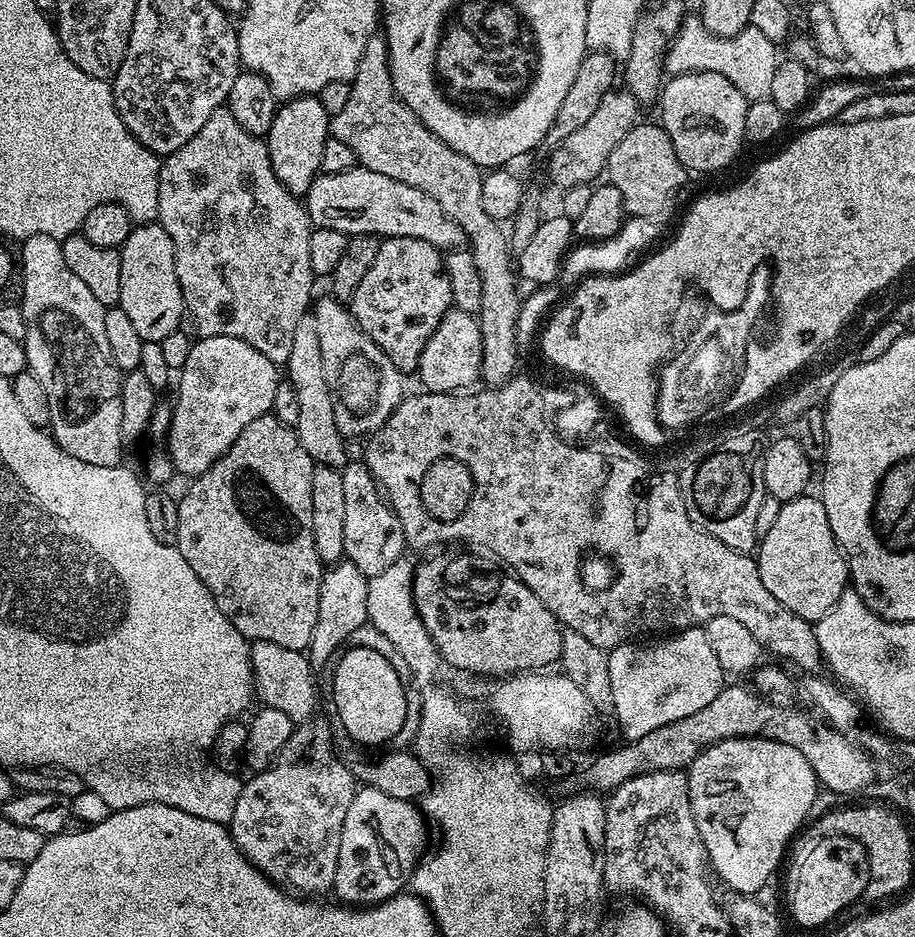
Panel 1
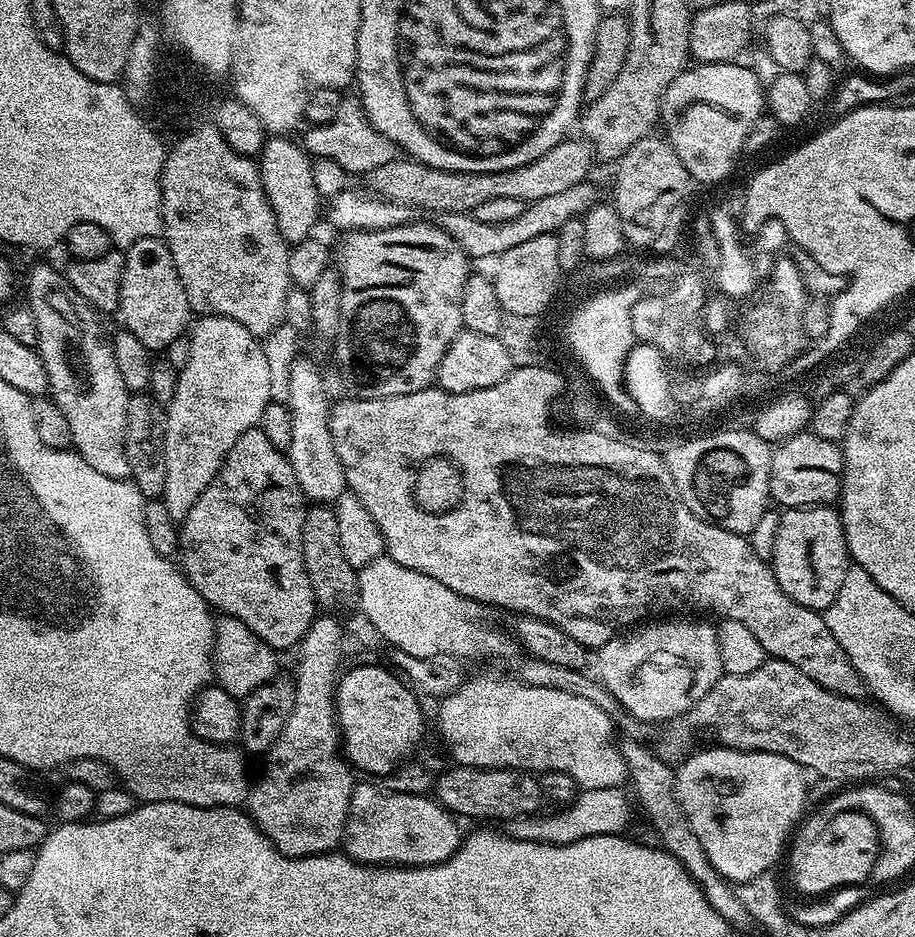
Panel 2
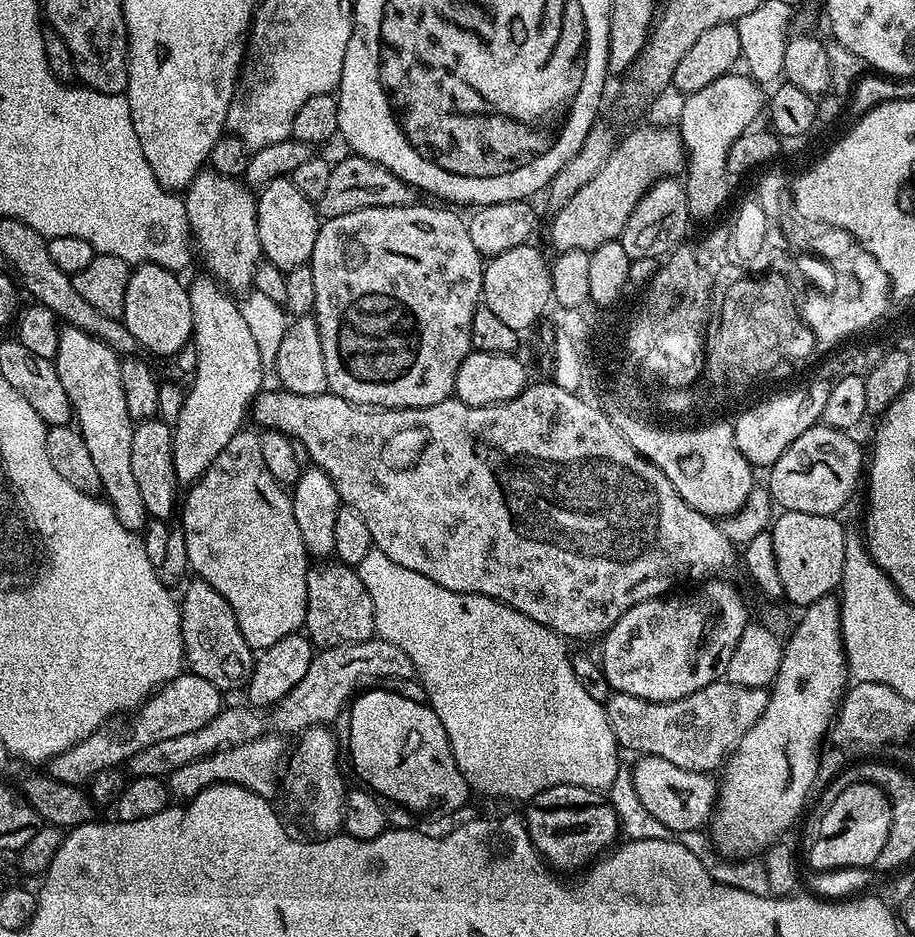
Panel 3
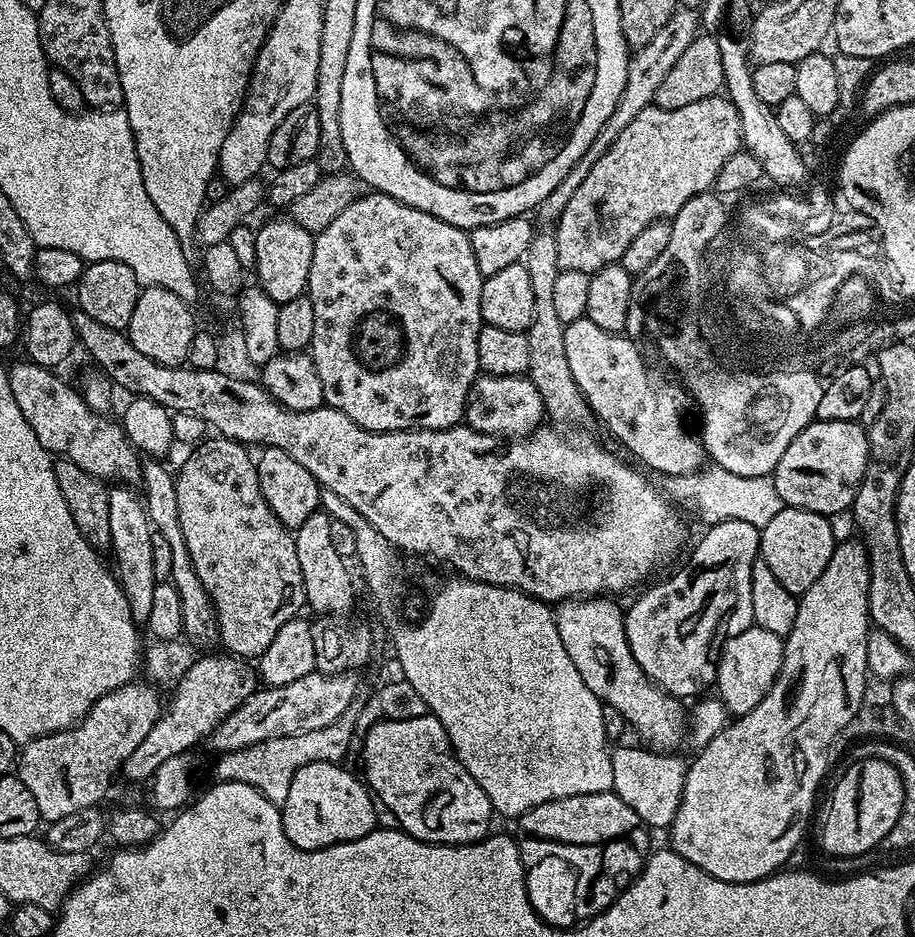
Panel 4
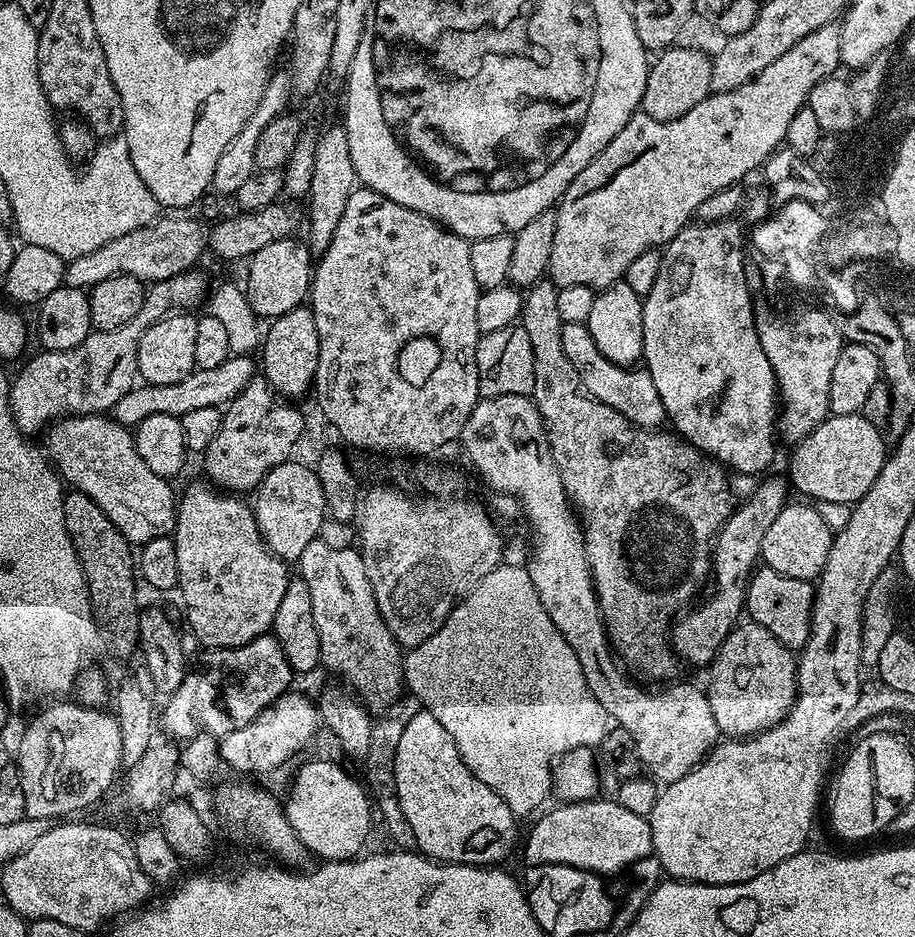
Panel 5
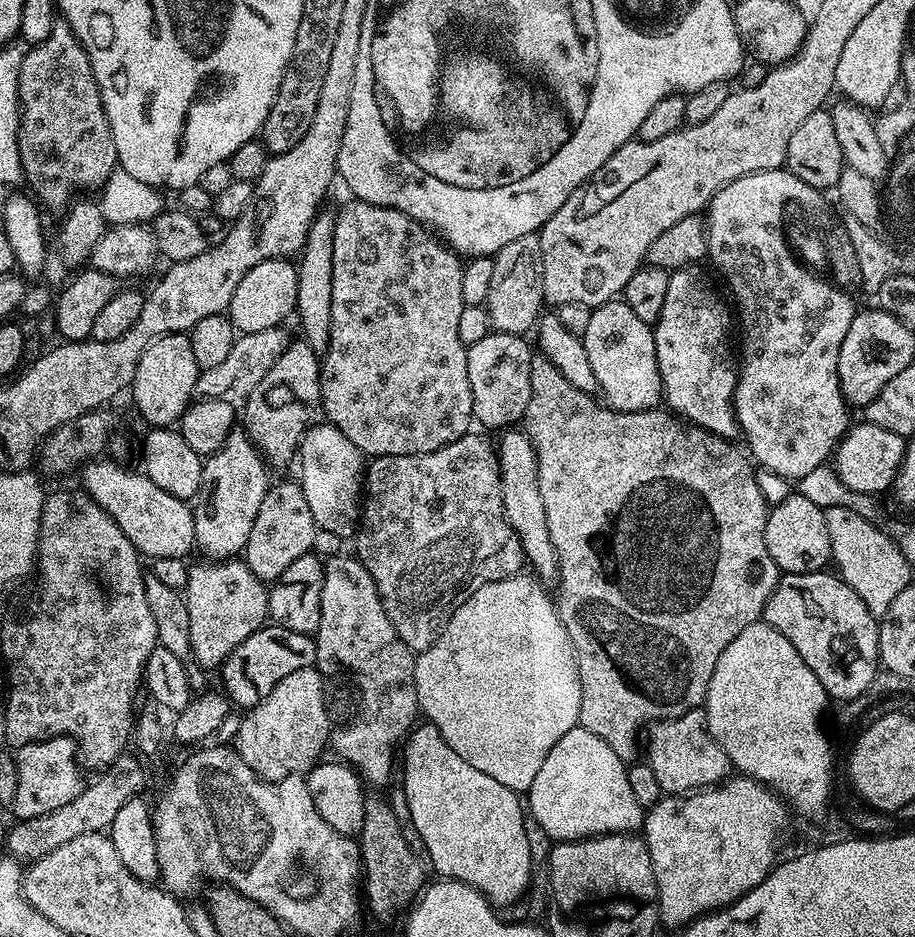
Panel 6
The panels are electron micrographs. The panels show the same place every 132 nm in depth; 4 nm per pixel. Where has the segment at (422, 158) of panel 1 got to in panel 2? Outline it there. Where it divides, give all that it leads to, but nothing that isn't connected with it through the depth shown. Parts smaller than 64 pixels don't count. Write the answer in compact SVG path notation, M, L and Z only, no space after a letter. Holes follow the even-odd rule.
M341 99L338 106L338 114L325 124L314 124L307 129L309 132L302 137L305 152L315 158L334 158L342 170L349 174L367 174L370 170L378 170L378 166L386 166L386 162L397 159L398 149L395 144L391 144L366 118L364 108L360 105L359 99Z

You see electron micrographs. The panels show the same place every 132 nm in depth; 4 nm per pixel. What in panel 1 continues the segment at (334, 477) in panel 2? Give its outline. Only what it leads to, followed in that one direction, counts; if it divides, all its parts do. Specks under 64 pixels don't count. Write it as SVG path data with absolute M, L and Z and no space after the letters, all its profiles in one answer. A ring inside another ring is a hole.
M305 314L298 322L290 345L286 378L294 386L294 394L298 394L300 410L295 430L297 438L302 442L302 450L306 450L306 454L310 454L310 458L317 465L340 470L349 463L350 456L344 449L345 437L340 434L334 420L334 405L330 398L330 389L326 386L325 367L322 366L321 345L318 342L315 322L312 314Z

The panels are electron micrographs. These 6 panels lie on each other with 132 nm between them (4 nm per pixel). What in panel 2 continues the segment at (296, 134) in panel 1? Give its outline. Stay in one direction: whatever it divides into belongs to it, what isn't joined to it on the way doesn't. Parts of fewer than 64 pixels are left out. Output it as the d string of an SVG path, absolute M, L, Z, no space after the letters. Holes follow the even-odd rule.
M276 134L265 139L258 155L258 167L262 178L262 190L274 210L278 222L280 237L294 245L307 236L313 235L316 219L322 216L322 198L314 187L314 178L310 175L313 157L304 150L303 143L296 144L284 134Z

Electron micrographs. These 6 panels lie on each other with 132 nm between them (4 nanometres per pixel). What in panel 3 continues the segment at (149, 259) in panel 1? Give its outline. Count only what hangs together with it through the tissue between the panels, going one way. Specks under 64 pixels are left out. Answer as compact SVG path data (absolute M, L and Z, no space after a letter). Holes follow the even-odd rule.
M137 263L126 286L126 306L122 317L126 330L134 334L141 349L156 356L175 357L193 339L192 303L186 284L177 273L157 264Z

